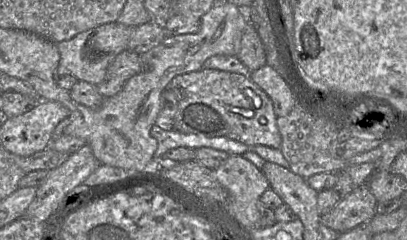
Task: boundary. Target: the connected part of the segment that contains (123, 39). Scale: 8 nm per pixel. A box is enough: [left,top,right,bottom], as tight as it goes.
[55,22,133,85]

